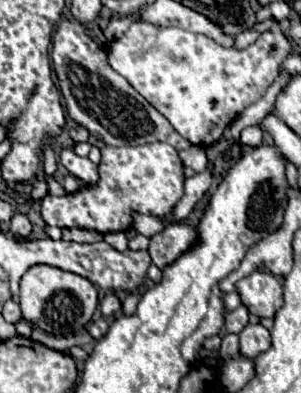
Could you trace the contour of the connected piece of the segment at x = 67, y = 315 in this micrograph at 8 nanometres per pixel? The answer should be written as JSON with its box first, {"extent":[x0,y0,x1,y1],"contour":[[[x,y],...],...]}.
{"extent":[20,265,96,335],"contour":[[[32,265],[20,279],[22,317],[48,333],[66,335],[84,329],[84,325],[92,319],[96,305],[96,287],[76,273],[68,273],[50,265]]]}

